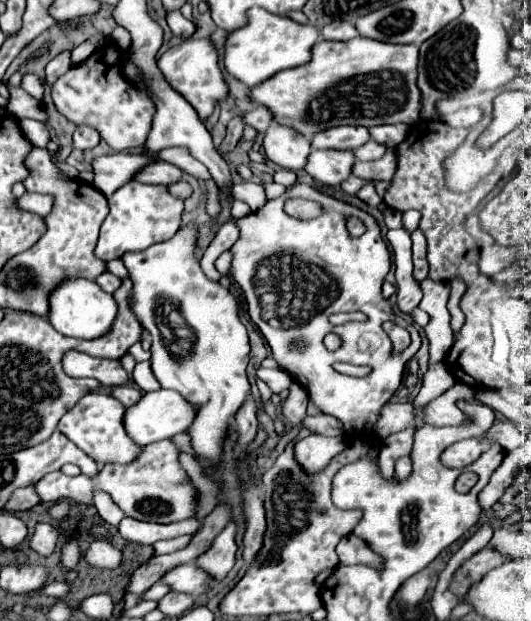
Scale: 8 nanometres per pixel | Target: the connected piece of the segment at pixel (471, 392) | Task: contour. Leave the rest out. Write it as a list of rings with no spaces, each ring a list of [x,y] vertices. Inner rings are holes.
[[[455,383],[443,395],[433,399],[429,403],[429,407],[425,407],[425,413],[423,413],[425,423],[427,423],[427,415],[431,415],[431,423],[429,425],[459,425],[459,423],[463,423],[465,415],[455,405],[461,399],[463,401],[475,399],[475,389],[465,385],[465,383]]]

